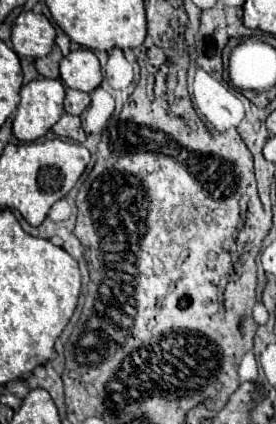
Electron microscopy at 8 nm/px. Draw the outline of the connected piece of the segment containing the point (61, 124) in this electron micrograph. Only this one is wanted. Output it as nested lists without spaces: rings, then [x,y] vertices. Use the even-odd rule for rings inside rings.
[[[69,113],[61,115],[61,119],[53,125],[53,133],[61,135],[61,137],[67,137],[67,139],[73,139],[73,141],[79,141],[79,143],[85,141],[85,133],[81,129],[79,117],[69,115]]]

